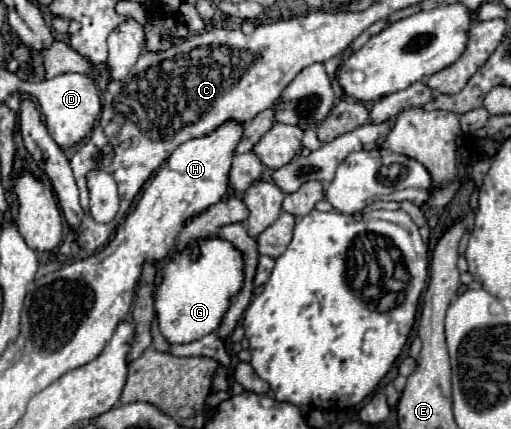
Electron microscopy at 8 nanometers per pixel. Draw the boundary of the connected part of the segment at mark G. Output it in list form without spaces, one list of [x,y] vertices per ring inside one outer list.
[[[221,238],[201,240],[199,256],[195,260],[189,258],[189,250],[173,252],[171,260],[163,266],[163,280],[155,290],[155,312],[157,312],[161,334],[169,342],[183,344],[183,342],[193,342],[215,332],[217,326],[221,324],[225,310],[229,308],[231,298],[241,290],[241,286],[243,286],[243,258],[227,240],[221,240]]]

